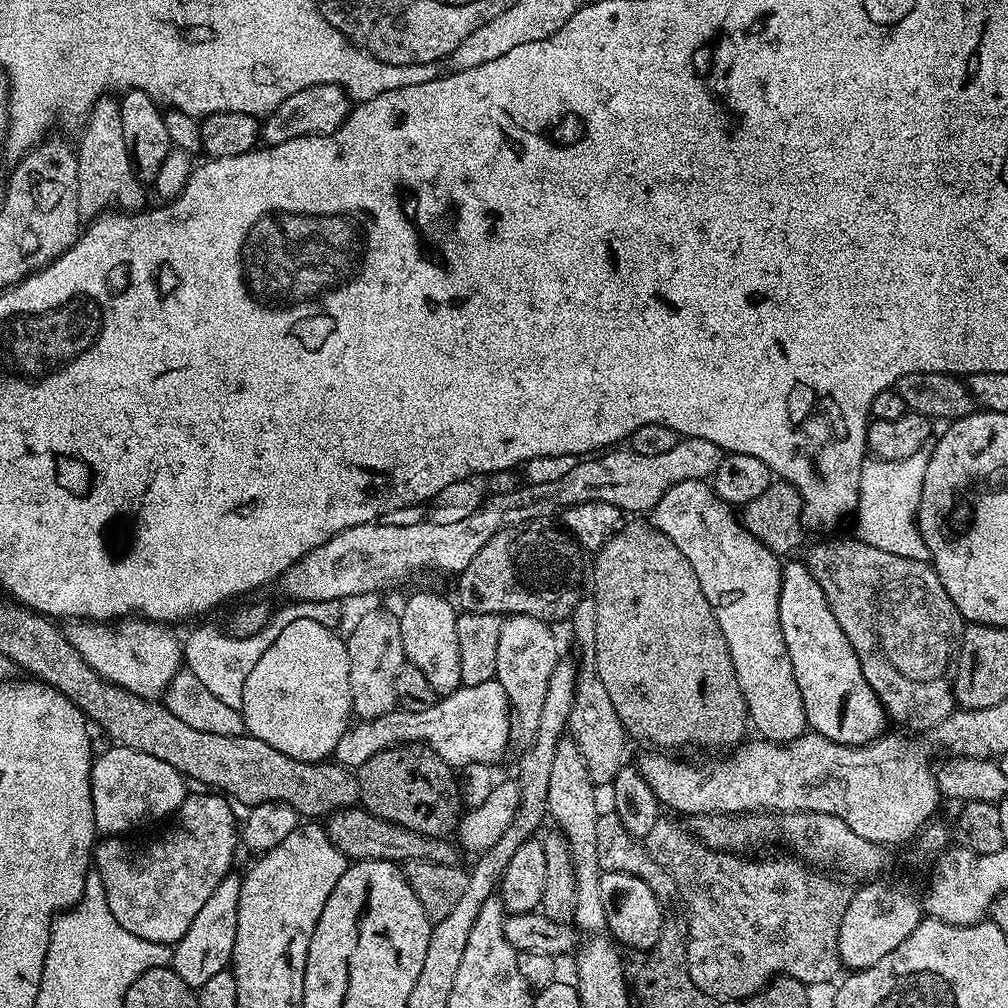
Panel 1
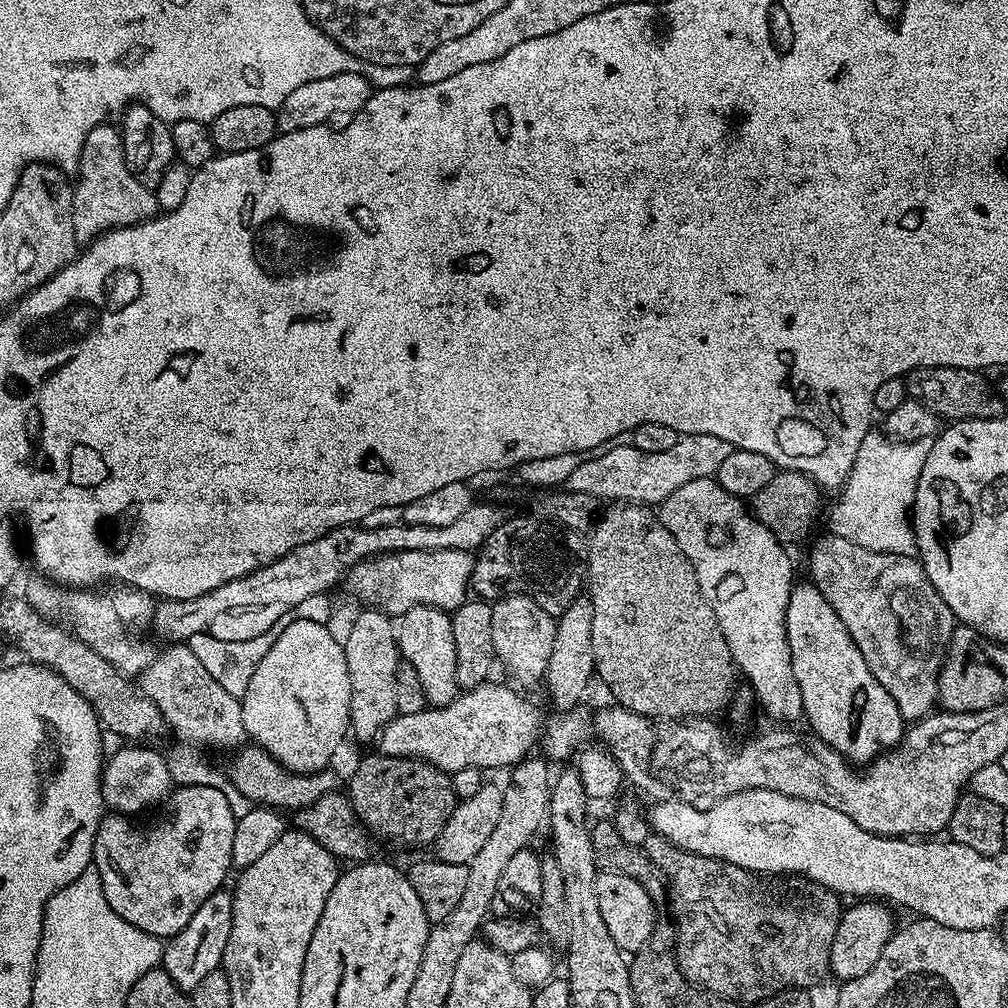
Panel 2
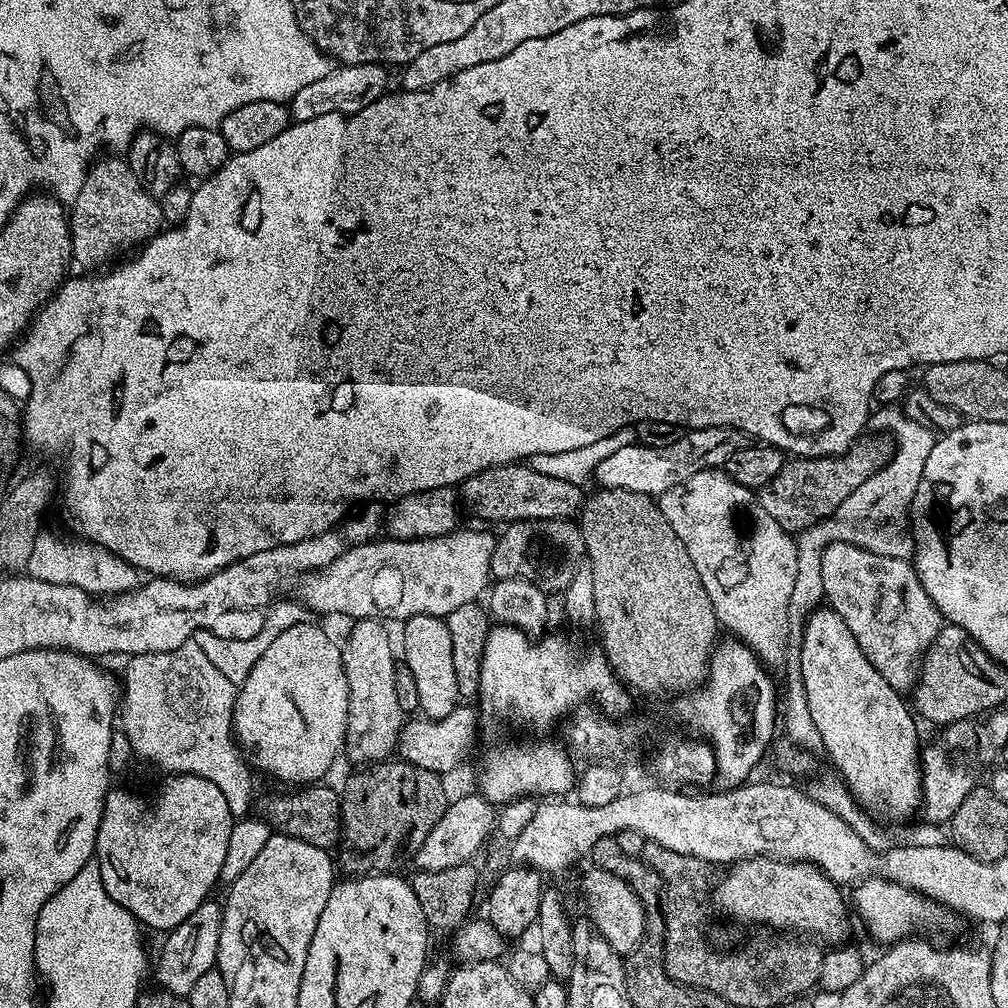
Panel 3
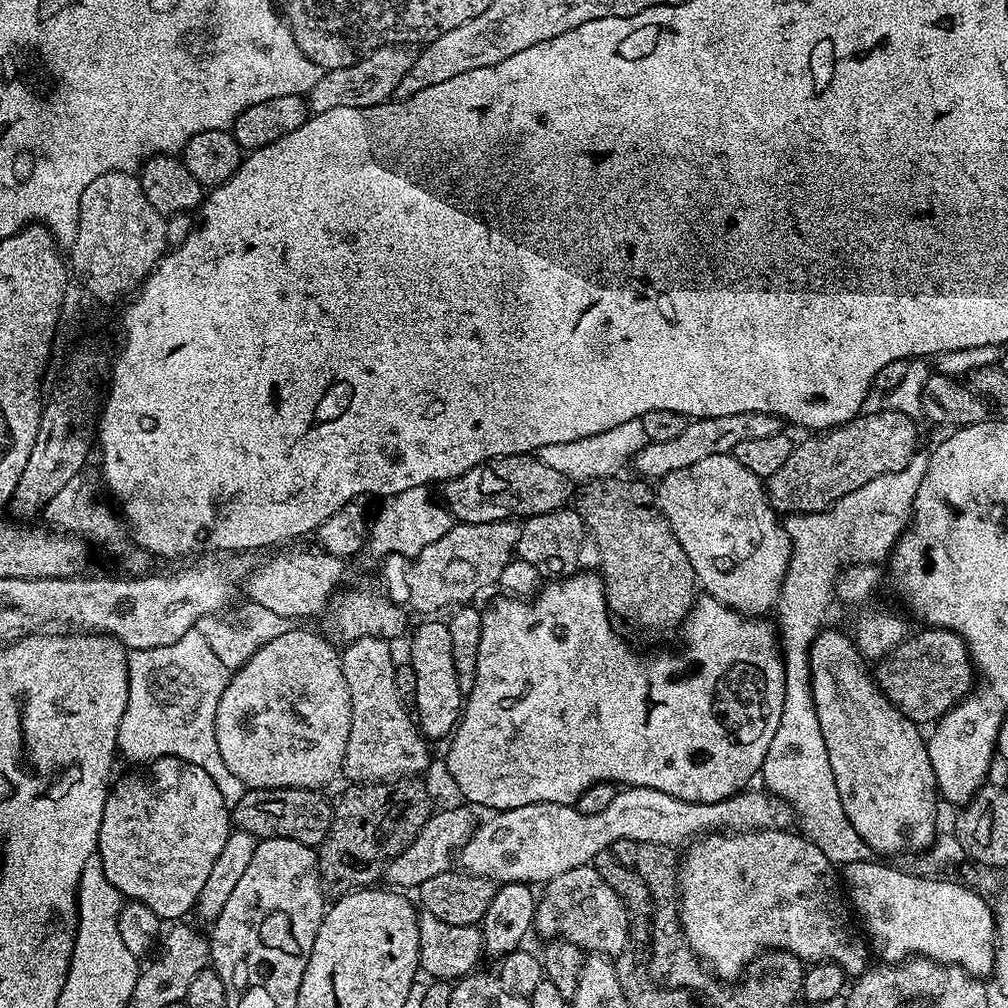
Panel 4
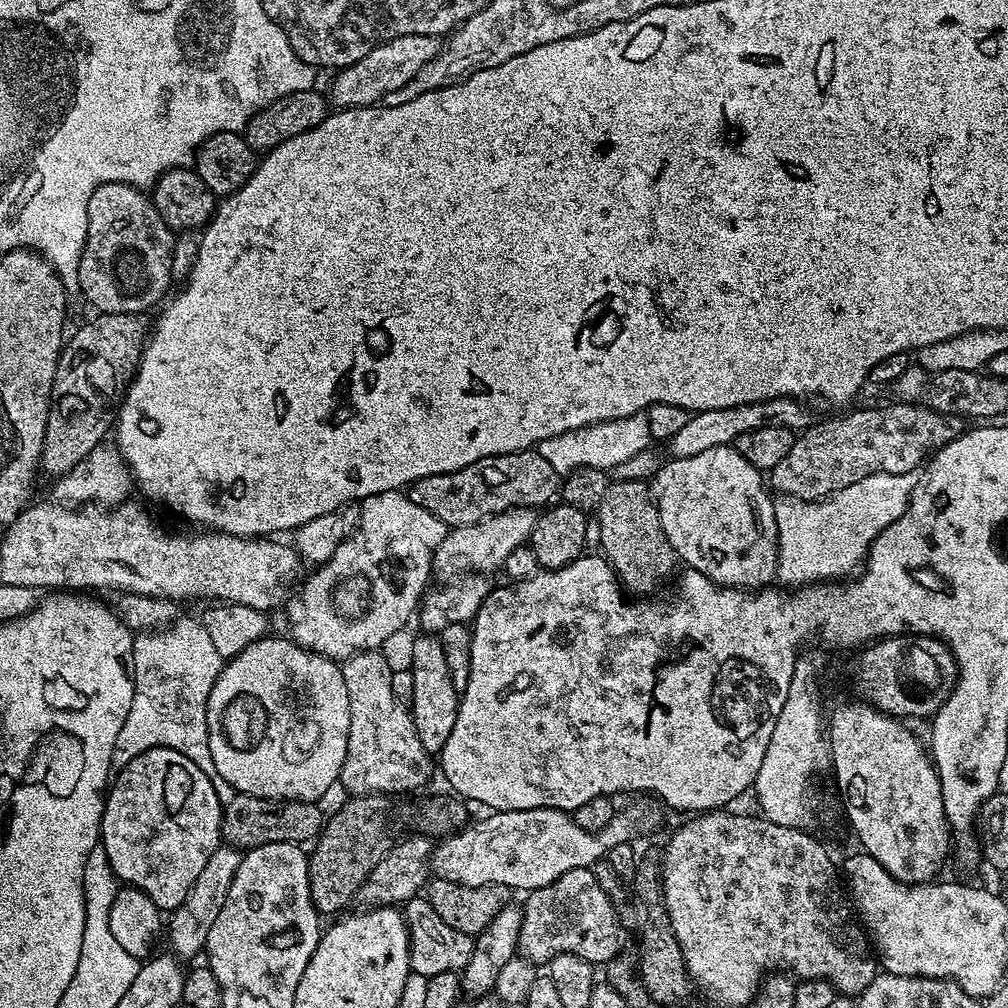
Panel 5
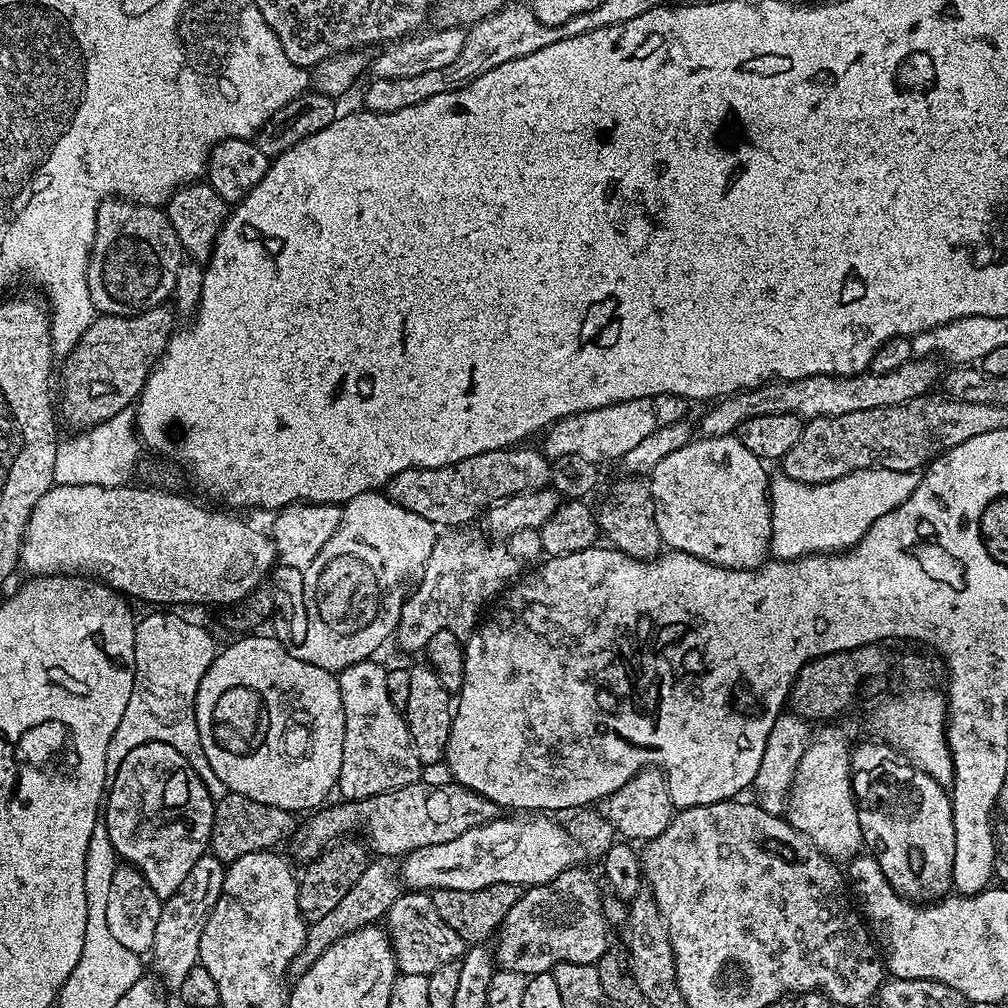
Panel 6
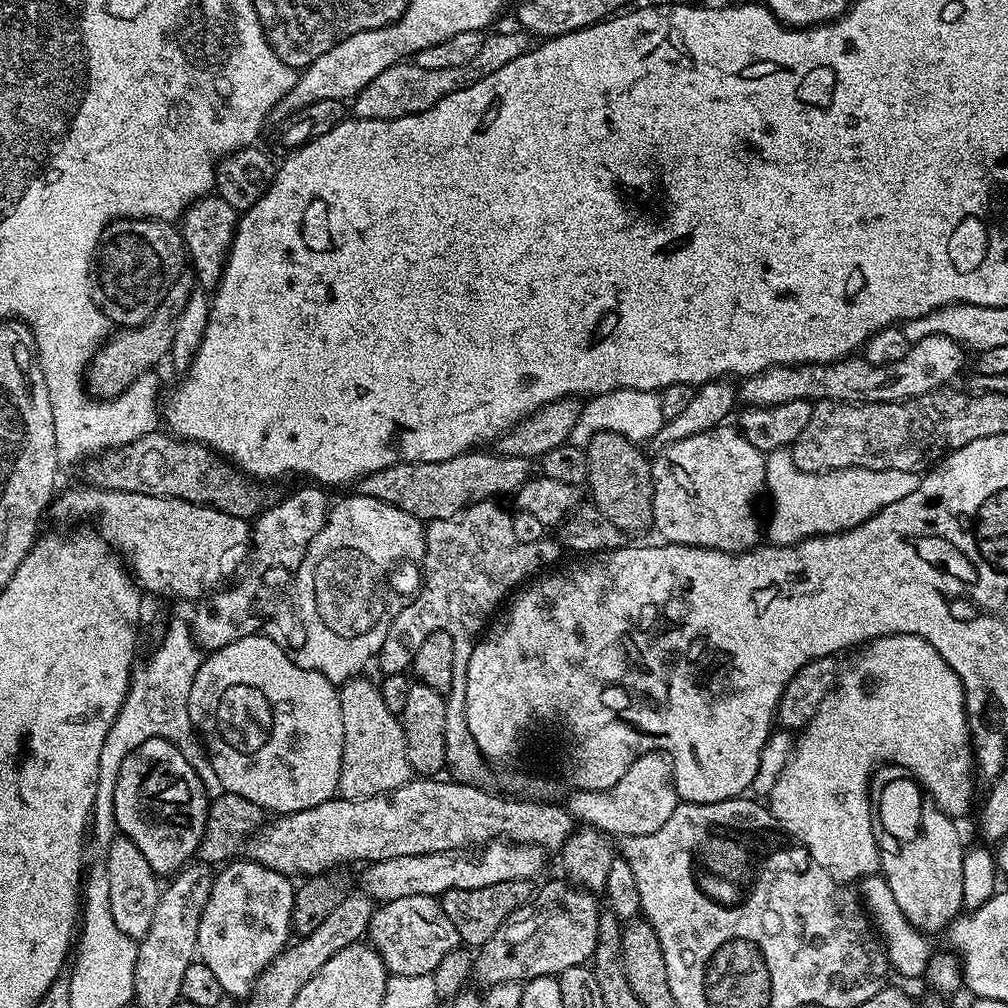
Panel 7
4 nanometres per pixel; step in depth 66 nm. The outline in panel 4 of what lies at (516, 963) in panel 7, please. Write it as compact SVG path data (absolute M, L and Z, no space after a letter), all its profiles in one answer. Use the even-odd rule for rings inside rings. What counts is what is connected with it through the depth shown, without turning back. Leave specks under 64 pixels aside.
M583 864L566 870L566 874L558 874L558 878L547 881L547 888L548 893L536 901L535 935L544 936L545 941L559 938L583 948L585 953L609 958L629 951L628 911L624 909L618 894L606 886L602 874L598 874L591 864Z

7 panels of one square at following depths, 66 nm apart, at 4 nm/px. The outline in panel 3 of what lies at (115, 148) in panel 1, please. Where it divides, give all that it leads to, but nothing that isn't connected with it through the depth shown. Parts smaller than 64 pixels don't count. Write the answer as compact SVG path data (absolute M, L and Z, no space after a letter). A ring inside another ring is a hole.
M97 159L88 169L78 198L70 201L68 230L72 238L72 259L84 267L81 269L91 269L88 268L91 264L110 259L119 248L135 249L147 244L164 223L159 199L140 185L127 159Z

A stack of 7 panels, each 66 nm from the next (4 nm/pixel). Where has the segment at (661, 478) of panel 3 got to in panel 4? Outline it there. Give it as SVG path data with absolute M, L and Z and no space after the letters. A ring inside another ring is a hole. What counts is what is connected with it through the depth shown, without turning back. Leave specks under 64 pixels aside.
M730 414L722 418L706 418L701 416L693 419L671 442L647 443L636 455L634 468L644 478L659 478L674 470L686 470L686 466L694 466L694 462L702 462L702 458L710 458L710 454L731 454L738 442L747 442L749 438L770 438L782 432L782 421L779 416L770 414Z

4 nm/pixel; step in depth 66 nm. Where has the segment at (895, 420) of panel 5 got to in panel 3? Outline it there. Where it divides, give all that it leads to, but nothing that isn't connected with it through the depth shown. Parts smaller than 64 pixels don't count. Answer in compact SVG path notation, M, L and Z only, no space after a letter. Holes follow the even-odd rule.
M861 435L840 456L798 456L785 459L782 470L758 490L760 505L782 530L799 534L812 524L826 519L880 468L892 458L894 444L884 436Z

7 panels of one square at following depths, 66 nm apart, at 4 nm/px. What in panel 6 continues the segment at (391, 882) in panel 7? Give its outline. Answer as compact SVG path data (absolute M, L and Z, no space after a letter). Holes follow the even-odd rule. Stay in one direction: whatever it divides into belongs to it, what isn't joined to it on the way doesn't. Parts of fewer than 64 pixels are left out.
M516 814L513 820L497 818L488 824L474 826L474 830L466 830L466 834L458 834L458 838L450 838L450 842L442 842L438 846L422 846L418 850L403 857L398 868L398 875L403 887L417 892L431 893L437 888L446 890L482 890L482 886L494 886L498 882L531 886L533 884L548 884L558 874L573 867L578 849L573 844L567 827L563 823L555 824L555 819L544 814L532 814L529 820L523 820L523 815Z

